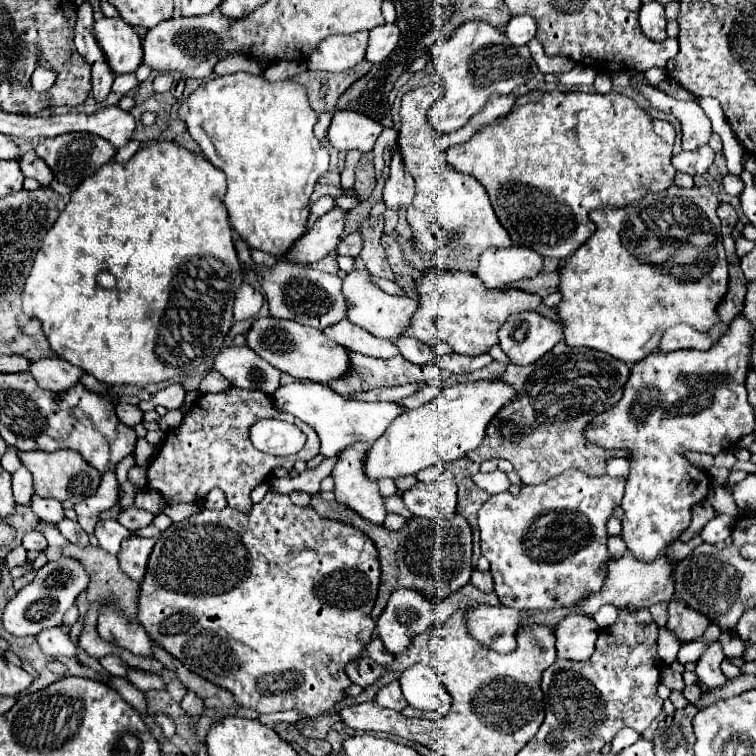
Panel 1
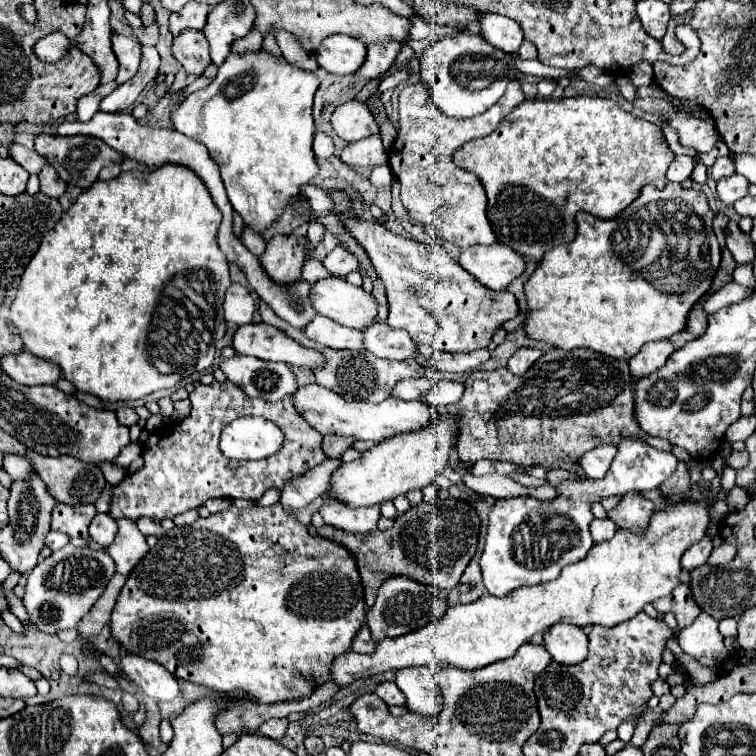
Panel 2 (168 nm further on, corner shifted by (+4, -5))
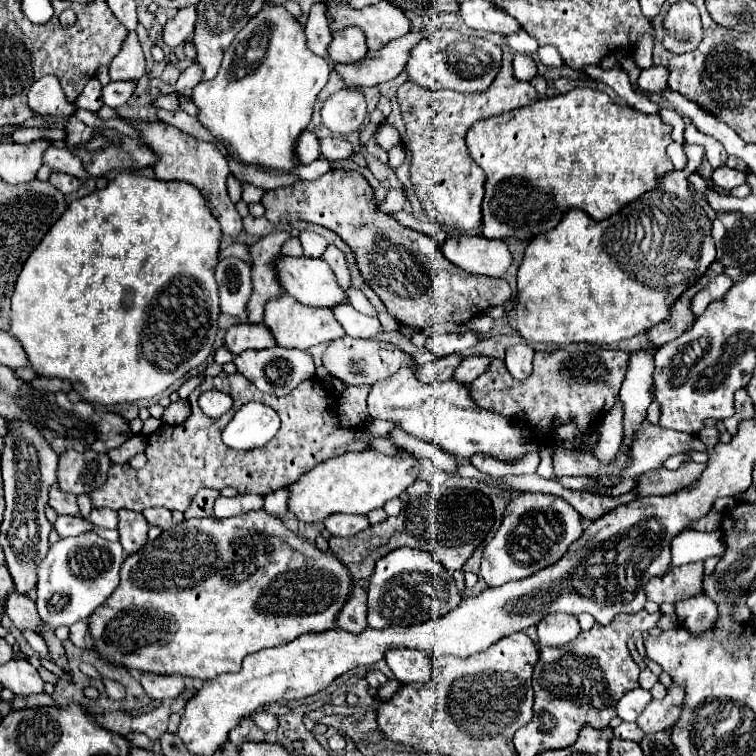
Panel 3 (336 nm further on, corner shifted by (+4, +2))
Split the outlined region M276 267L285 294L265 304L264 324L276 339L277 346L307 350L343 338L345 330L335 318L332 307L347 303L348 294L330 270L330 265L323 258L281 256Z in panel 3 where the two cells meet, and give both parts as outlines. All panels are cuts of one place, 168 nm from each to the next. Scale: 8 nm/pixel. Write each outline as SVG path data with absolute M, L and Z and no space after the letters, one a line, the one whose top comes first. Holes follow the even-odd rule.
M281 256L276 267L285 294L293 296L302 305L332 309L348 302L346 290L342 289L333 270L330 270L330 265L323 258Z
M288 294L268 300L264 309L264 324L270 329L279 347L307 350L309 347L330 343L346 335L332 309L302 305Z

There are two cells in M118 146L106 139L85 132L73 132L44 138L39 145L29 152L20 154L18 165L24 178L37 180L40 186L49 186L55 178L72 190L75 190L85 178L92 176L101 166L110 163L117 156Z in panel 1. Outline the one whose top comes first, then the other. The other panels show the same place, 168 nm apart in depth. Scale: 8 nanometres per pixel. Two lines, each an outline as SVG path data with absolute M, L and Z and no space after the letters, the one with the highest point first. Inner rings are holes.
M73 132L44 138L34 148L35 153L51 169L54 178L72 190L75 190L85 178L92 176L101 166L110 163L117 156L118 146L112 145L106 139L85 132Z
M32 149L29 152L20 154L18 165L24 178L33 178L33 180L38 181L40 186L49 186L49 183L54 179L51 169Z

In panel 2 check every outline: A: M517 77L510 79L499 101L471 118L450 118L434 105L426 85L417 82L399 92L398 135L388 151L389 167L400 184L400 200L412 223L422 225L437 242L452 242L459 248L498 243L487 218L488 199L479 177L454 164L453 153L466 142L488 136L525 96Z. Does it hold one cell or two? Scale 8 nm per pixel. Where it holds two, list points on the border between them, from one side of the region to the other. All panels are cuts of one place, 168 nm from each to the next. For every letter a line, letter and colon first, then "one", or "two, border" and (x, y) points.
A: one

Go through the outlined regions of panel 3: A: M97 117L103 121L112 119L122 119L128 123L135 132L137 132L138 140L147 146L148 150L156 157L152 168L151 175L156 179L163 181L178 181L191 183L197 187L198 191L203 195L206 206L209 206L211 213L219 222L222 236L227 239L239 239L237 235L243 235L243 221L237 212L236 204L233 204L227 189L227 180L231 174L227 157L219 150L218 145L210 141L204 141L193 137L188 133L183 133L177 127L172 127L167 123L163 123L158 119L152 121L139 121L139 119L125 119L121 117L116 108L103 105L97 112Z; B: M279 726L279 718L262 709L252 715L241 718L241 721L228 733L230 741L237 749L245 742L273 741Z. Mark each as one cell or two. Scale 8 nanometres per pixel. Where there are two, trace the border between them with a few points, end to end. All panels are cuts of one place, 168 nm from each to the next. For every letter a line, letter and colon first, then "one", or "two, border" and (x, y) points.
A: one
B: two, border (252, 715), (253, 723), (263, 731), (267, 738)

